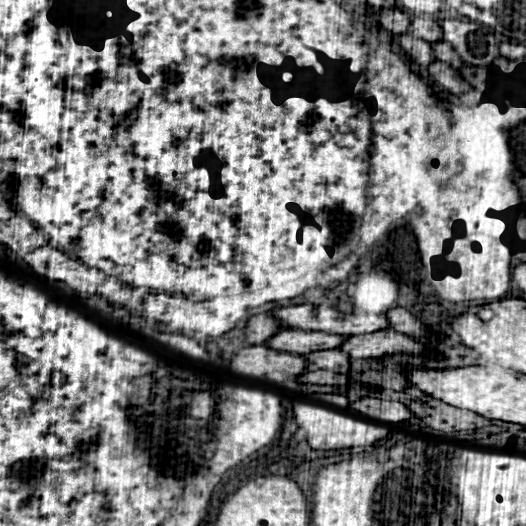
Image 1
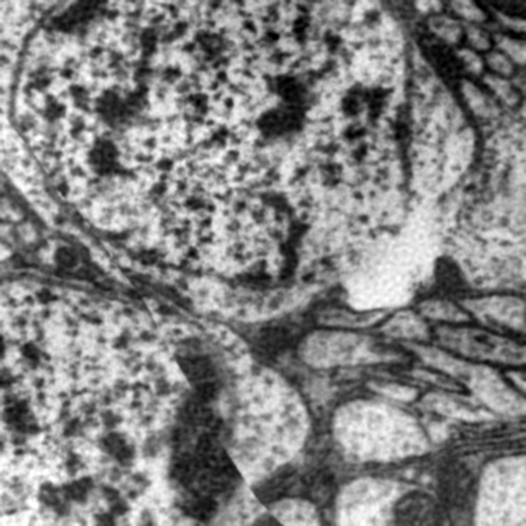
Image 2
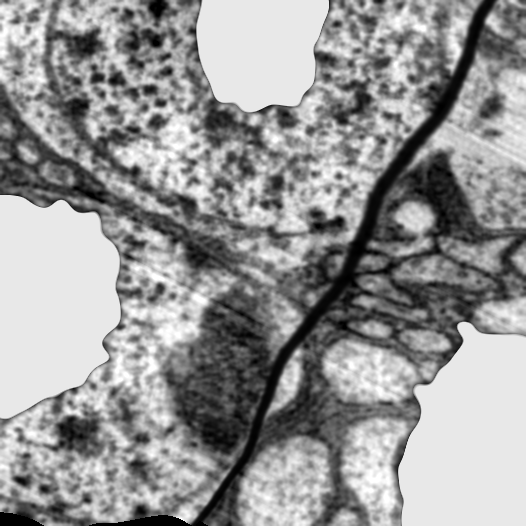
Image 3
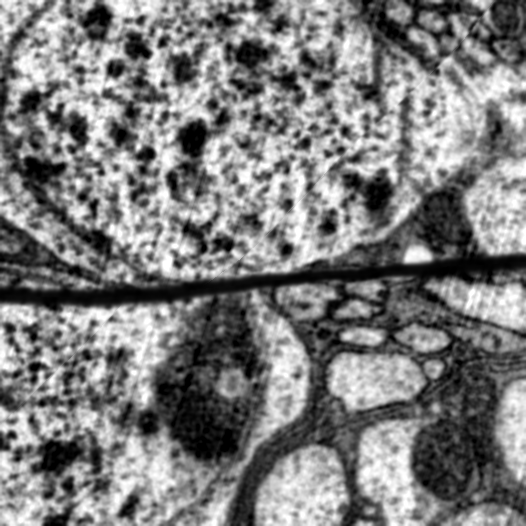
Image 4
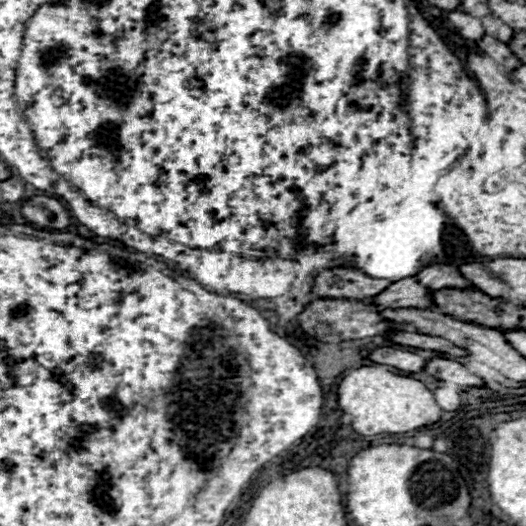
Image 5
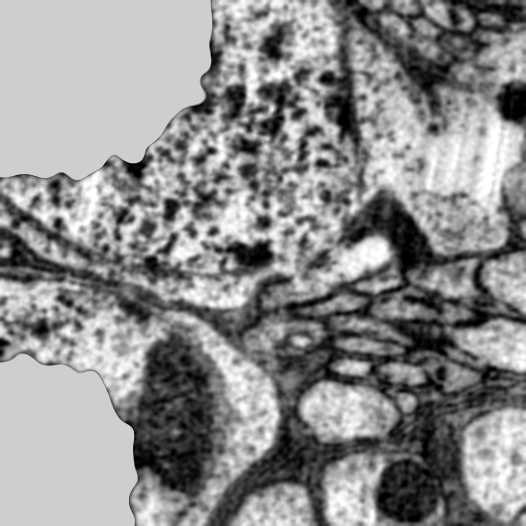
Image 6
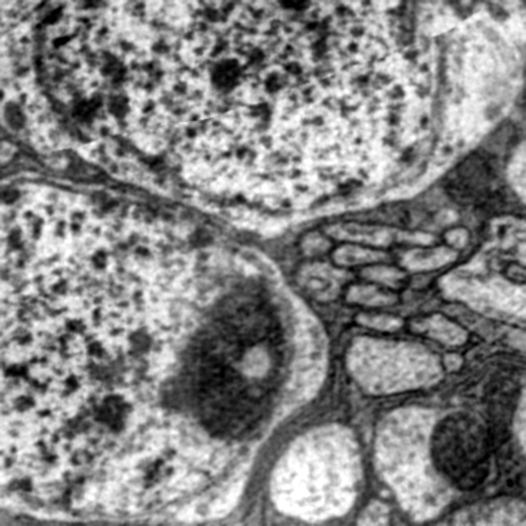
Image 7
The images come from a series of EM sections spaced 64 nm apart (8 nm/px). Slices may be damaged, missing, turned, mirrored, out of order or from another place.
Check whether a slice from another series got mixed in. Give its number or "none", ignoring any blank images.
none

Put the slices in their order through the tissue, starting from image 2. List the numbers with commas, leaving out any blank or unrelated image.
2, 5, 6, 3, 1, 4, 7

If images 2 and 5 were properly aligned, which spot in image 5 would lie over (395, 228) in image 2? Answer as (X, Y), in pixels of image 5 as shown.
(403, 199)

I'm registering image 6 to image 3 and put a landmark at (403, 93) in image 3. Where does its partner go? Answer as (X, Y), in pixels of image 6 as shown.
(310, 118)

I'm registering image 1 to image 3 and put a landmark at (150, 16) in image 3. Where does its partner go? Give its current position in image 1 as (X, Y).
(83, 84)

